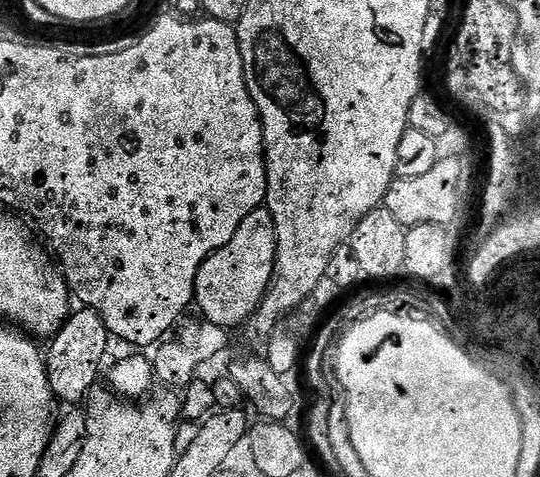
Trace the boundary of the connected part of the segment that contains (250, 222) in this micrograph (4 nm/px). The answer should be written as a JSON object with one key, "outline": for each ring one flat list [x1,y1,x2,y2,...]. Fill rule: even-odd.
{"outline":[[266,208,253,211,237,228,233,240,213,252,201,264,195,281,194,305,213,325,233,328,248,321,263,303,275,267,275,225]]}

